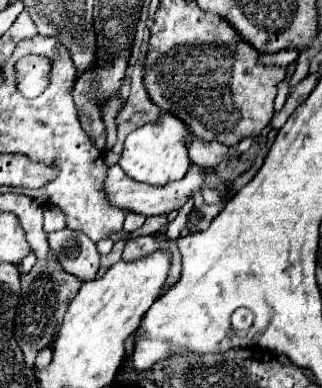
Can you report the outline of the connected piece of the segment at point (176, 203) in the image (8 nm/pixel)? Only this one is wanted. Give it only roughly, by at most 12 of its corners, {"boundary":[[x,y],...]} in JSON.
{"boundary":[[109,167],[105,191],[115,207],[167,215],[205,183],[207,171],[189,167],[177,183],[153,187]]}

